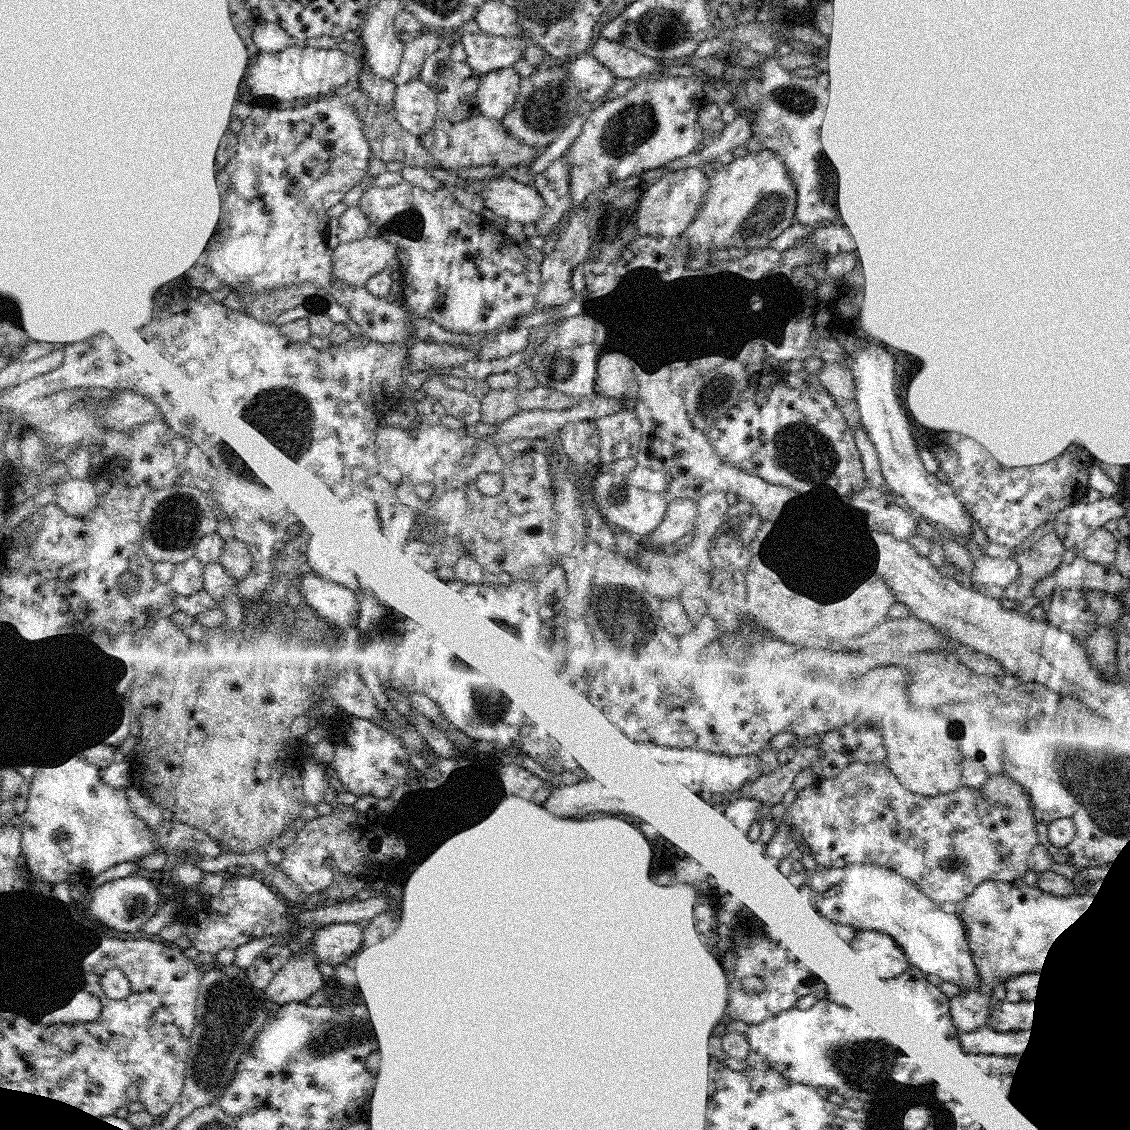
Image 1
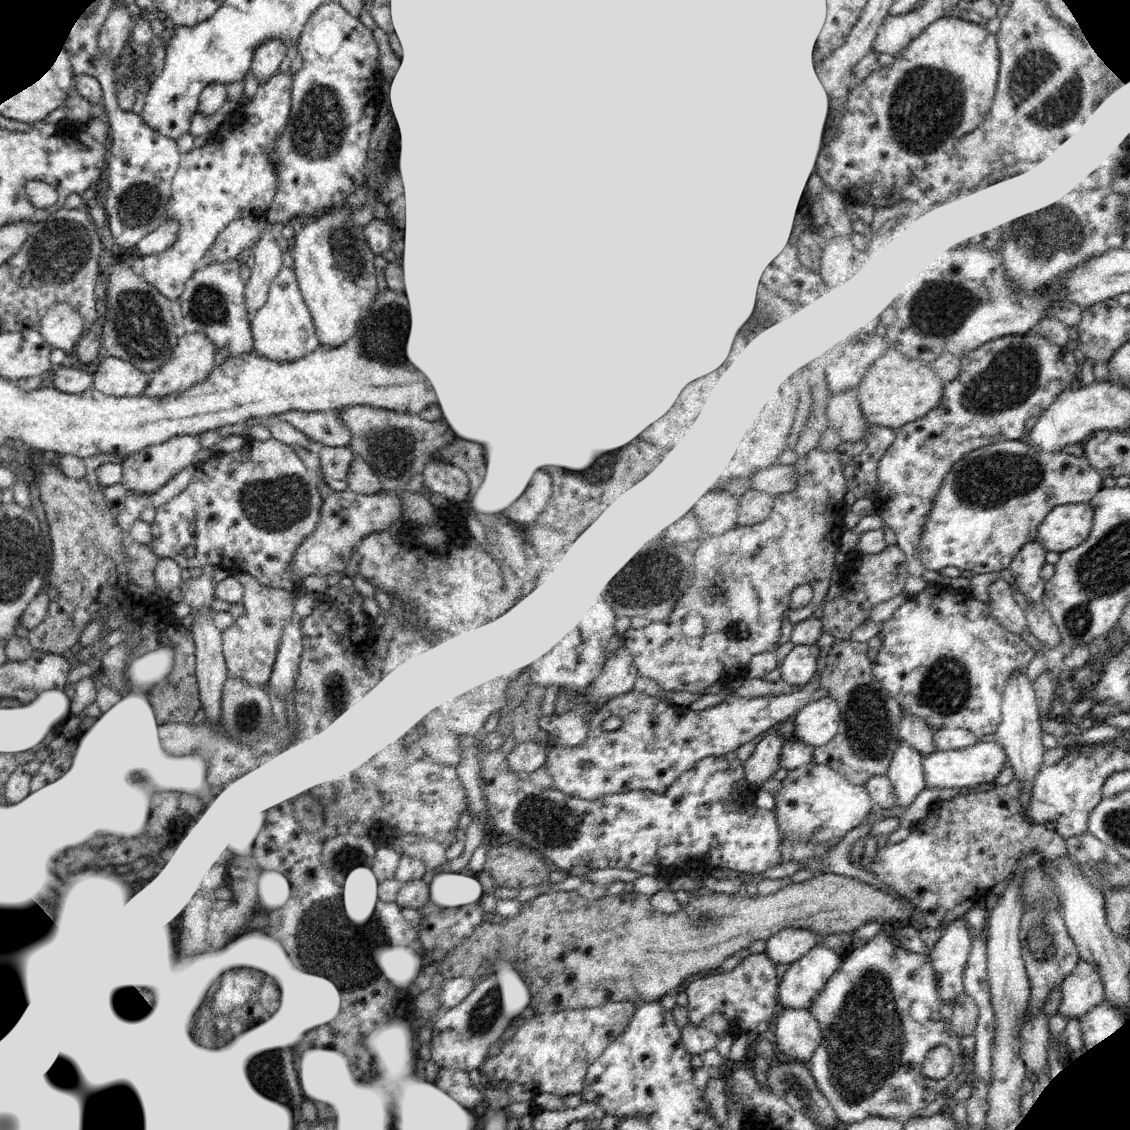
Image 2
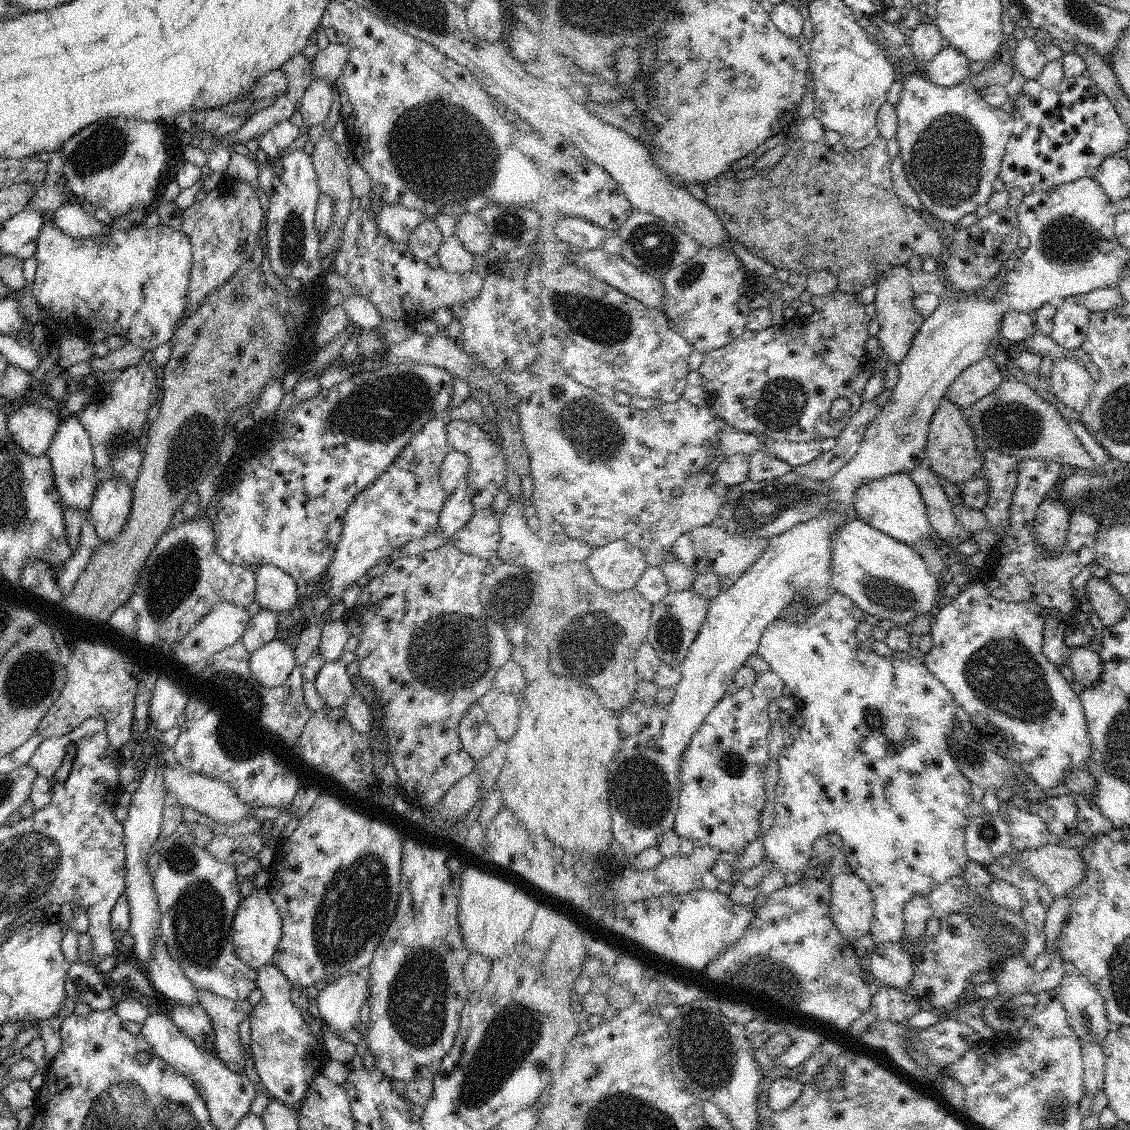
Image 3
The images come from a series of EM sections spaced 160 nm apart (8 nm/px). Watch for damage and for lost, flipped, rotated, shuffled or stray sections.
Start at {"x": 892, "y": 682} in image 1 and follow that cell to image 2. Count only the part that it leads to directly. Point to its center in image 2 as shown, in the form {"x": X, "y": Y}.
{"x": 844, "y": 415}

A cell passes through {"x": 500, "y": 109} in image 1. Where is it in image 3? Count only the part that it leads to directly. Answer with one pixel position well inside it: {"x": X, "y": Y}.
{"x": 970, "y": 388}

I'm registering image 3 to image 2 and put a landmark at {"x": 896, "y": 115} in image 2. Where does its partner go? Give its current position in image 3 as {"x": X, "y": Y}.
{"x": 647, "y": 1117}

